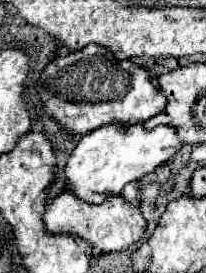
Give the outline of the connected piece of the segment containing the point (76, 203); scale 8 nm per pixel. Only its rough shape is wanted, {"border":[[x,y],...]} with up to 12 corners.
{"border":[[64,191],[46,205],[52,235],[124,251],[146,219],[120,195],[100,205]]}

